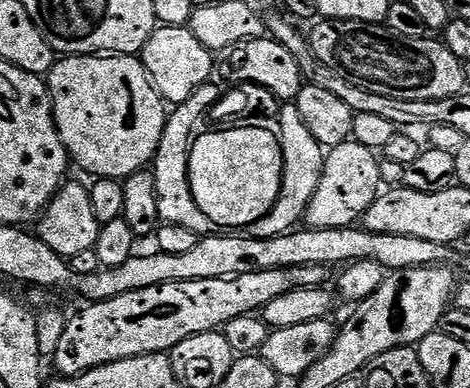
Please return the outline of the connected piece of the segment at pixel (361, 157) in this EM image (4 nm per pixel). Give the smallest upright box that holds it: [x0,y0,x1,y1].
[305,139,381,229]

